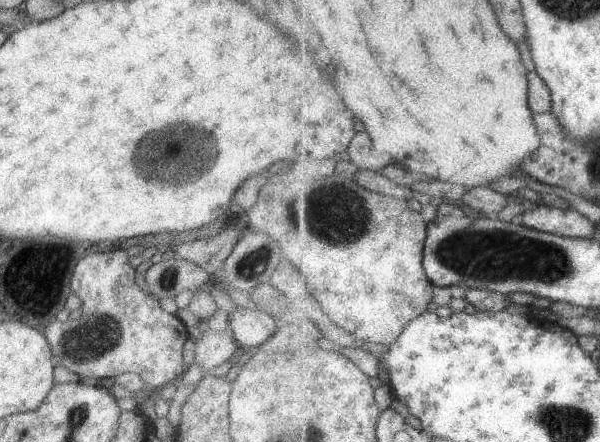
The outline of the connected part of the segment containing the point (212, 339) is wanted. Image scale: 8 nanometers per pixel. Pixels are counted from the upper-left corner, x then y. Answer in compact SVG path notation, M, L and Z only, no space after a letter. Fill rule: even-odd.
M204 328L203 336L196 342L194 363L200 364L203 374L223 364L235 352L237 342L231 336Z

